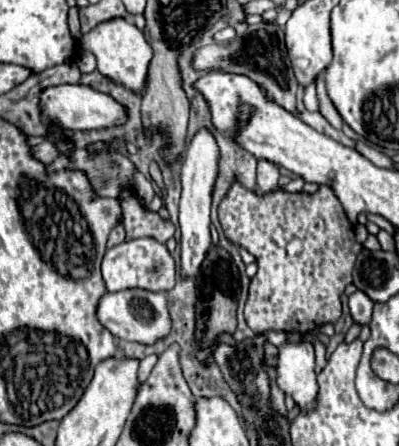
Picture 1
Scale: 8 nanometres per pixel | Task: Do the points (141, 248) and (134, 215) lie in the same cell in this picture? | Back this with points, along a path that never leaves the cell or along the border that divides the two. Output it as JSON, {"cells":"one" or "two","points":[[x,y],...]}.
{"cells":"two","points":[[125,241],[136,240],[137,238],[142,237],[153,237],[156,238],[159,242],[166,244]]}

